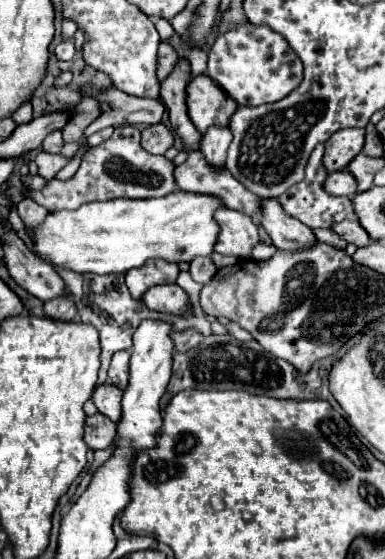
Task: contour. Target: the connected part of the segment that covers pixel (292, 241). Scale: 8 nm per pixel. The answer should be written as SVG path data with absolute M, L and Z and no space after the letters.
M262 198L260 208L262 208L260 224L264 226L276 248L298 250L298 248L308 248L316 242L312 230L306 224L298 222L296 218L288 216L280 206L278 198Z

